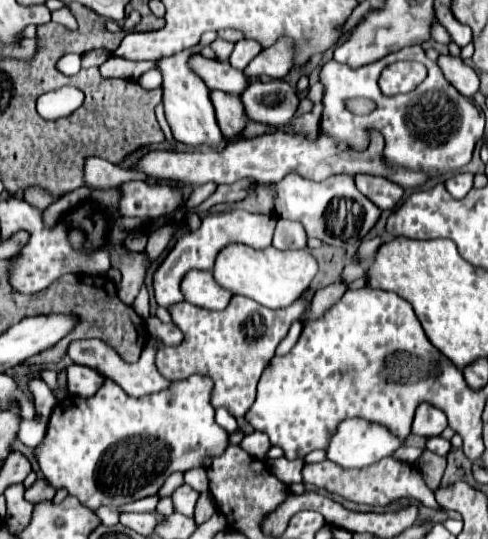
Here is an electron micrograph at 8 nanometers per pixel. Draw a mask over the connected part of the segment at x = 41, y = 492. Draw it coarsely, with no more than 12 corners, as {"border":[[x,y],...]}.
{"border":[[37,480],[25,490],[31,504],[53,500],[55,488]]}

